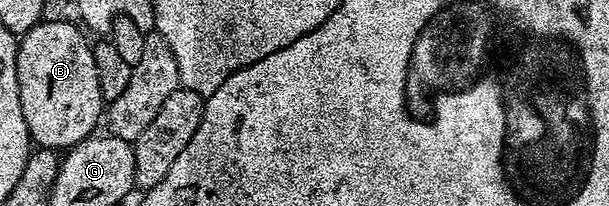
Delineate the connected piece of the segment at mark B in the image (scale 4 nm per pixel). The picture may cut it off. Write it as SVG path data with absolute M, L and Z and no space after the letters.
M48 20L36 24L28 32L19 37L16 49L16 73L18 74L18 94L22 102L22 118L26 118L28 134L33 145L41 148L51 148L53 150L67 150L73 148L78 142L82 142L86 137L93 135L97 131L96 123L101 123L102 113L105 111L106 102L102 98L102 90L98 86L98 66L94 66L94 54L92 44L78 29L72 24L67 24L64 20Z

